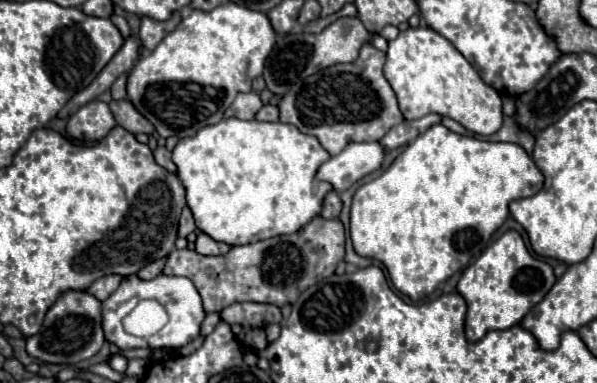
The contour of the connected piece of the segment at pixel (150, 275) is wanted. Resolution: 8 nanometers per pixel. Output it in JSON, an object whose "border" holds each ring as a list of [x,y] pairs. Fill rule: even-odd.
{"border":[[[163,257],[163,259],[157,259],[155,263],[149,263],[147,267],[143,267],[137,275],[141,277],[141,279],[155,279],[157,275],[161,275],[163,273],[163,267],[165,267],[165,263],[167,263],[167,257]]]}

